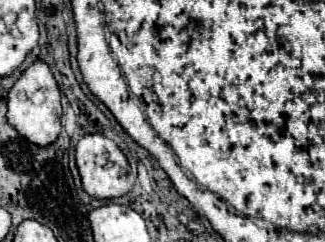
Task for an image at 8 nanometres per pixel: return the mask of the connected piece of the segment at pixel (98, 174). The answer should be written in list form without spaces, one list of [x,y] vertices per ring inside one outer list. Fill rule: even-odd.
[[[100,133],[84,135],[78,141],[78,145],[76,145],[76,164],[78,171],[80,171],[80,177],[82,177],[82,189],[94,199],[122,197],[132,189],[132,185],[136,181],[132,171],[130,171],[130,163],[124,157],[124,153],[120,151],[120,147],[112,139],[100,135]]]

